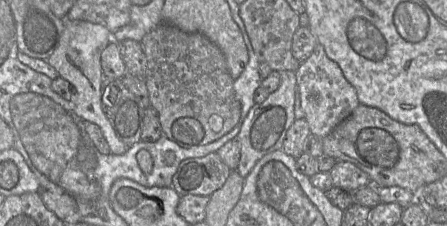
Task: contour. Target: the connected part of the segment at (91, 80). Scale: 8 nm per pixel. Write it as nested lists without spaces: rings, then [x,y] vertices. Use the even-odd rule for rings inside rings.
[[[64,19],[64,29],[59,43],[46,61],[57,70],[60,77],[74,86],[75,94],[69,101],[72,103],[75,113],[100,127],[111,153],[123,154],[128,147],[116,135],[101,103],[101,86],[104,80],[101,68],[101,53],[107,44],[113,40],[112,34],[100,24]]]

